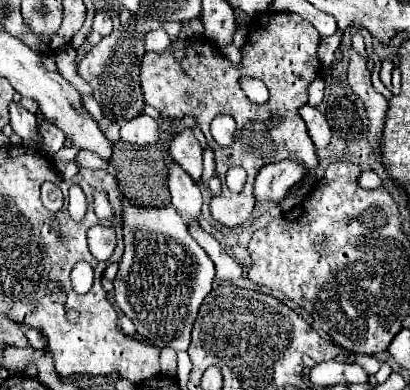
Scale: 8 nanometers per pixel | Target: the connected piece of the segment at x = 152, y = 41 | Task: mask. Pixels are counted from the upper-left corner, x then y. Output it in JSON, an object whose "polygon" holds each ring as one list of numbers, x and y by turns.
{"polygon":[[151,30,145,34,145,48,157,48,157,52,163,52,167,48,167,44,171,44,169,36,165,30]]}

